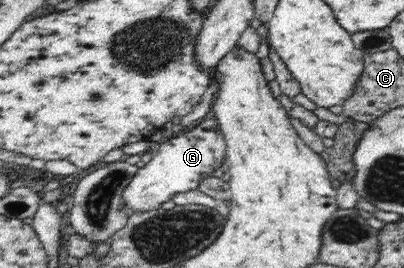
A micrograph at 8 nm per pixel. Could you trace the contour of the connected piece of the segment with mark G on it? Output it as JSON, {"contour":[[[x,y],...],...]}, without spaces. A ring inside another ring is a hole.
{"contour":[[[213,115],[205,117],[194,129],[179,131],[171,139],[163,139],[153,149],[154,157],[139,168],[130,184],[122,191],[123,202],[129,212],[152,211],[163,202],[168,202],[174,194],[198,188],[198,182],[212,175],[225,162],[226,141]]]}

